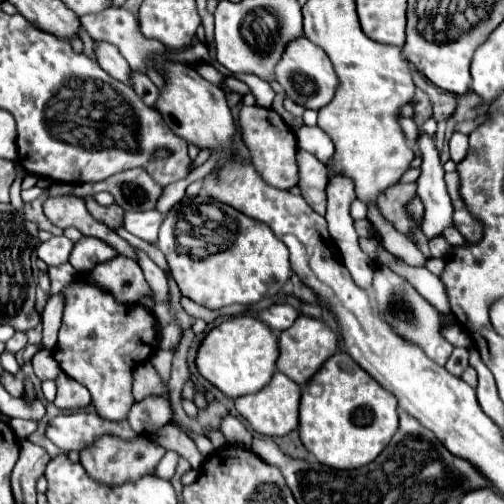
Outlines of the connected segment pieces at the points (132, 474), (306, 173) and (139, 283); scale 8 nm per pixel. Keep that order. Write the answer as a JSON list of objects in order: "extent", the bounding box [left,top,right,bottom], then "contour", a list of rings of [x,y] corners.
[{"extent":[80,435,166,487],"contour":[[[146,435],[138,437],[138,441],[118,441],[116,437],[100,437],[90,449],[80,453],[80,463],[94,481],[108,487],[118,487],[122,483],[130,483],[146,475],[154,475],[156,465],[164,453],[166,449]]]},{"extent":[298,149,326,215],"contour":[[[298,149],[298,169],[300,169],[300,191],[306,203],[320,215],[326,215],[326,169],[310,153]]]},{"extent":[82,257,150,305],"contour":[[[114,257],[108,263],[96,265],[92,271],[82,275],[86,281],[96,283],[98,287],[112,293],[112,297],[120,303],[132,305],[142,293],[150,293],[150,287],[142,275],[142,269],[136,261],[126,257]]]}]

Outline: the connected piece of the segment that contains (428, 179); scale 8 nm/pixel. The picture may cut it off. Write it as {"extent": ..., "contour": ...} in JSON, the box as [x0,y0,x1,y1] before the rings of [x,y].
{"extent":[418,133,454,239],"contour":[[[420,133],[420,151],[422,151],[422,175],[418,177],[418,197],[424,203],[424,221],[420,229],[428,239],[438,237],[444,229],[454,227],[454,207],[444,185],[444,167],[434,149],[434,143],[428,135]]]}

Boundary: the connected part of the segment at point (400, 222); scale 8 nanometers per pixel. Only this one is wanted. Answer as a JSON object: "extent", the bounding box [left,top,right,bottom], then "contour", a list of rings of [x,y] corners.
{"extent":[378,183,418,239],"contour":[[[398,183],[388,189],[382,197],[378,197],[378,207],[384,217],[408,239],[414,239],[412,233],[418,223],[408,215],[408,203],[416,197],[416,183]]]}

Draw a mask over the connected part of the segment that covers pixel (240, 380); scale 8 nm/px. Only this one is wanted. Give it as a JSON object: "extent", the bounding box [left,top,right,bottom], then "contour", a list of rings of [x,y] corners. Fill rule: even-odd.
{"extent":[196,315,278,399],"contour":[[[236,315],[222,325],[208,331],[204,341],[196,351],[196,369],[198,373],[218,387],[224,395],[236,399],[260,391],[274,373],[274,363],[278,357],[278,339],[276,335],[254,315]]]}

